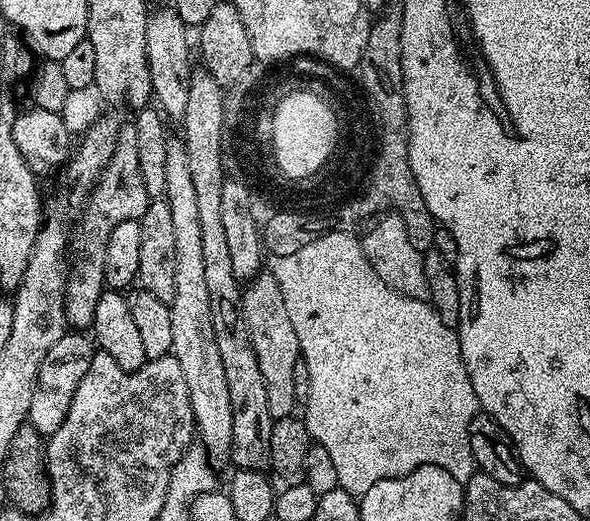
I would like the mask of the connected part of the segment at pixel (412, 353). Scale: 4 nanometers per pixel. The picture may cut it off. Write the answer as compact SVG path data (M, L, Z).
M326 231L309 246L304 246L297 254L274 259L271 264L273 276L279 282L279 290L283 290L283 298L287 298L287 314L291 314L291 326L295 326L295 338L299 338L301 359L310 372L311 398L303 407L305 429L316 443L321 444L331 456L338 475L339 487L353 496L360 498L375 486L375 482L406 476L419 466L439 466L451 474L451 478L467 481L475 475L475 465L471 454L469 427L479 415L479 405L475 398L475 386L471 386L471 378L467 378L467 366L463 366L463 354L459 346L456 331L439 318L439 314L428 300L407 298L396 292L387 282L375 274L371 262L366 258L362 241L356 235L346 232Z

